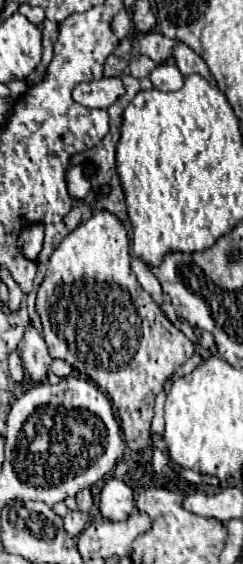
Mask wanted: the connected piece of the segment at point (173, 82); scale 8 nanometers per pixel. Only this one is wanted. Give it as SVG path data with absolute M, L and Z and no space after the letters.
M172 61L156 65L150 73L150 81L160 91L178 91L184 85L184 77Z

